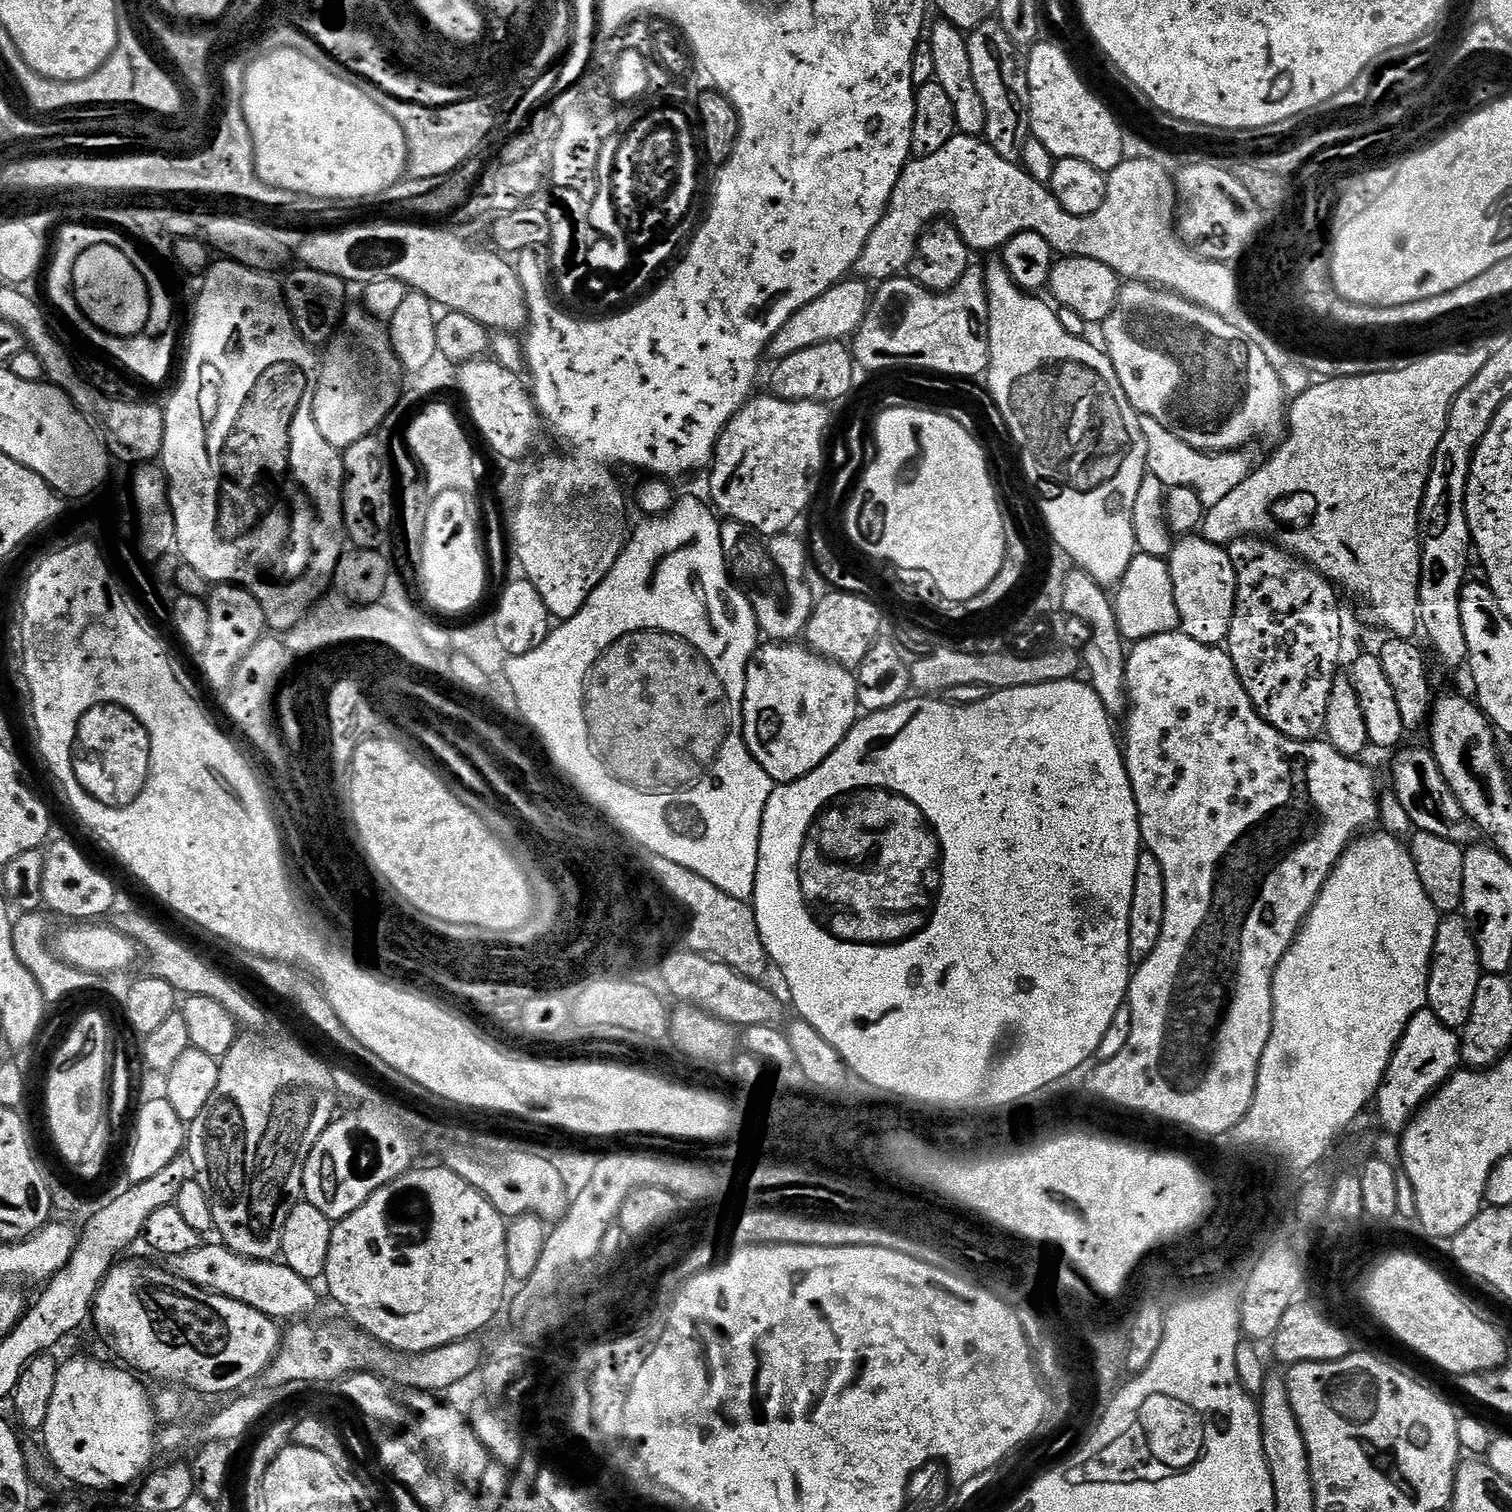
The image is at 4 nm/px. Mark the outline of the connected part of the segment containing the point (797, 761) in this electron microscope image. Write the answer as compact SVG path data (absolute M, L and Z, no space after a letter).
M768 642L765 645L765 648L764 645L757 647L755 656L748 663L748 681L744 687L744 740L752 752L752 757L766 770L766 774L770 774L772 781L777 785L791 784L798 778L811 776L814 769L820 767L820 763L835 752L836 747L846 738L848 731L855 726L862 709L858 702L856 678L849 669L843 668L833 660L828 660L818 652L813 652L811 648L800 642Z

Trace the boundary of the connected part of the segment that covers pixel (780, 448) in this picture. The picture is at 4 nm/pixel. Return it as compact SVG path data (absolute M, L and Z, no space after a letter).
M771 394L758 396L743 404L725 426L710 465L712 477L708 480L708 488L712 491L711 503L721 517L742 523L761 537L771 538L776 536L776 529L784 528L803 508L811 491L811 480L826 461L824 439L828 436L829 409L814 400L780 400Z

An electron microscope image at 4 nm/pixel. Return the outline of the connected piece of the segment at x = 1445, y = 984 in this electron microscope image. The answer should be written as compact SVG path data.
M1460 914L1445 915L1434 938L1432 963L1428 969L1427 1007L1446 1027L1453 1030L1463 1029L1464 1023L1470 1018L1470 1010L1474 1007L1474 993L1478 991L1481 975L1476 935L1468 921Z

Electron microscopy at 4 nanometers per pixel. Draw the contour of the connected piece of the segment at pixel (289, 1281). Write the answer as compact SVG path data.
M202 1244L190 1254L169 1256L167 1271L198 1288L242 1302L266 1316L283 1320L300 1320L309 1317L318 1306L313 1283L290 1270L287 1264L275 1261L246 1259L223 1244Z

